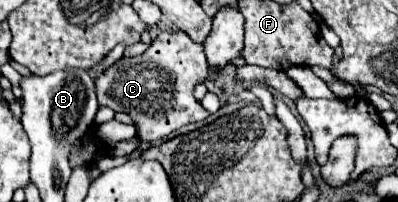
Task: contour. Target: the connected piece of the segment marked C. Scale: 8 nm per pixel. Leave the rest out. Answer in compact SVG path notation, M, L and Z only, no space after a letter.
M164 30L152 46L132 58L120 58L106 72L96 78L98 104L108 106L114 112L126 112L138 126L138 138L144 142L156 142L168 138L182 126L208 118L208 112L194 98L194 86L206 82L208 64L204 46L190 42L182 30Z

